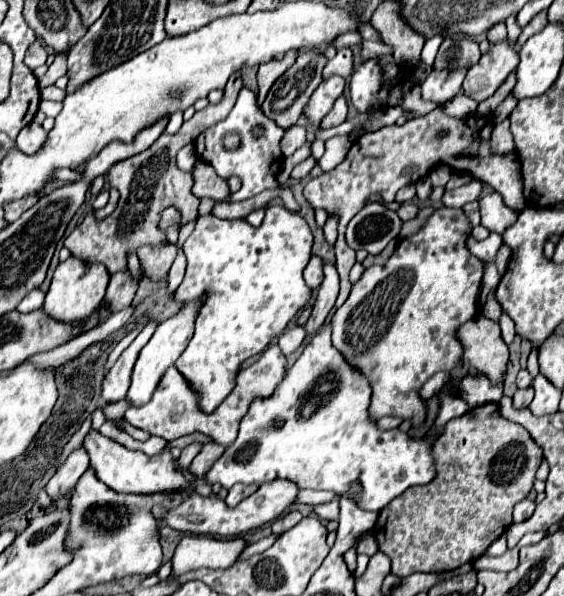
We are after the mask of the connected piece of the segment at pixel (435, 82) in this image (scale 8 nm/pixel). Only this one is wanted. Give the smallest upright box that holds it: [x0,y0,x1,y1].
[422,69,468,103]

